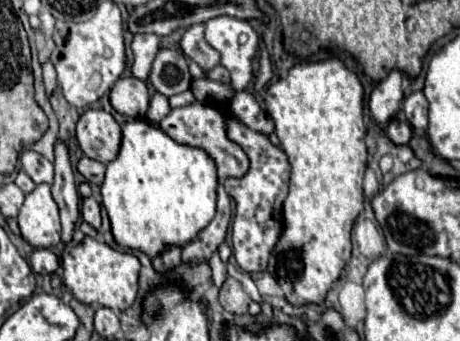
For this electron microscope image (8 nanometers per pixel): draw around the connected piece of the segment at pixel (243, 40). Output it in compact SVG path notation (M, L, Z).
M214 17L206 23L206 41L222 53L222 65L230 71L232 89L244 91L252 79L252 59L258 51L258 33L236 17Z

